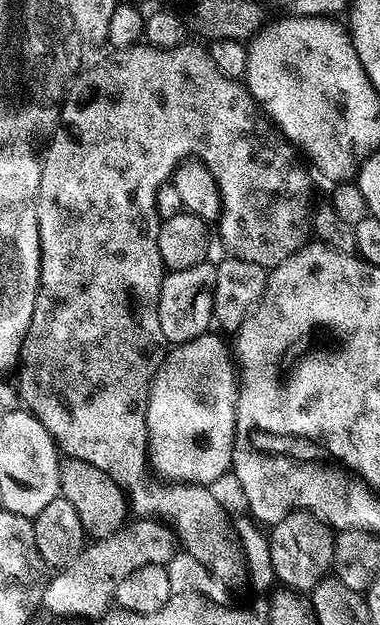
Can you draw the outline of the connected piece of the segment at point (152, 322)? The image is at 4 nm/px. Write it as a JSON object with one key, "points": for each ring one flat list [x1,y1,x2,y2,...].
{"points":[[187,41,181,43,176,49,139,45,123,51,111,50,109,54,107,59,100,60,95,67,87,66,75,76,61,107,60,123,64,129,66,126,66,135,55,134,49,140,50,148,47,149,46,156,43,154,40,159,42,176,38,190,38,228,42,246,42,284,36,297,36,313,32,315,32,325,26,334,26,344,22,347,20,360,22,373,18,387,23,401,26,402,23,403,25,410,36,416,40,425,44,425,44,429,48,429,54,444,58,446,63,456,88,461,88,465,96,465,96,469,104,469,104,473,108,473,108,477,112,477,112,481,116,481,116,485,120,485,120,489,126,492,129,506,135,516,157,517,172,524,181,550,187,555,196,557,196,561,200,561,200,565,204,565,204,569,208,569,208,573,212,573,212,577,219,579,223,586,233,589,248,579,245,550,238,537,235,520,212,497,209,486,174,485,168,491,150,491,150,485,144,475,148,471,146,406,149,401,149,387,166,357,168,344,164,337,164,329,160,329,160,317,154,319,154,279,150,279,150,255,154,255,154,243,150,243,146,235,122,235,122,195,130,195,130,139,134,139,138,147,146,147,146,151,154,151,154,155,159,155,170,165,177,164,180,157,201,159,215,178,218,191,222,193,222,209,216,226,220,233,220,241,226,249,225,254,233,259,252,261,267,269,272,269,277,263,292,257,292,253,305,247,311,238,312,220,316,212,314,183,310,180,311,172,307,164,298,163,300,155,294,144,268,121,258,102,250,95,245,82,230,79,224,73,220,73,220,69,216,69,216,61,212,61,209,50,205,46,197,47,193,41]]}

